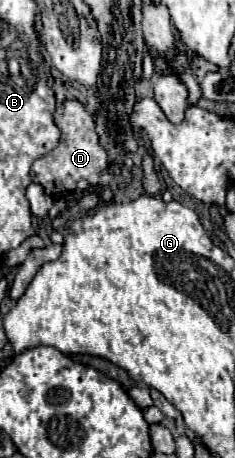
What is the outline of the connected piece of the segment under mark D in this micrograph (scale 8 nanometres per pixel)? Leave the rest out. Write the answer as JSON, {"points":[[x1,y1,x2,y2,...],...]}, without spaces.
{"points":[[77,100,63,102,55,112,55,122,61,130,59,144,45,156,37,158,31,166,31,180,41,184,49,196,59,196,63,192,73,192,77,188,79,180,89,180,91,184,113,184,117,188,125,188,133,174,127,164,121,164,121,172,115,174,109,170,109,154,99,144,97,132,95,132,95,120,93,116,83,108]]}

